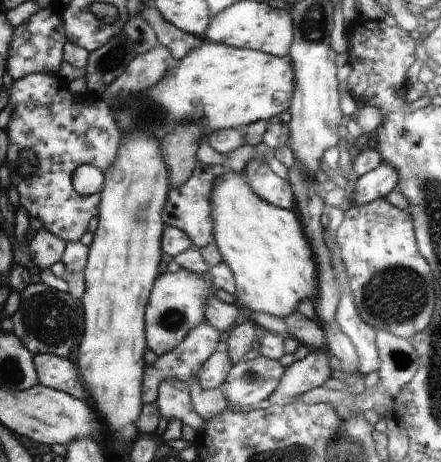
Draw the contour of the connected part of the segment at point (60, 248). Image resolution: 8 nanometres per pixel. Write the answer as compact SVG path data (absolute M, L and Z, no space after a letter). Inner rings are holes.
M44 229L40 230L28 244L28 254L32 264L39 271L50 269L53 265L62 261L67 244L58 238L57 235L50 234Z

